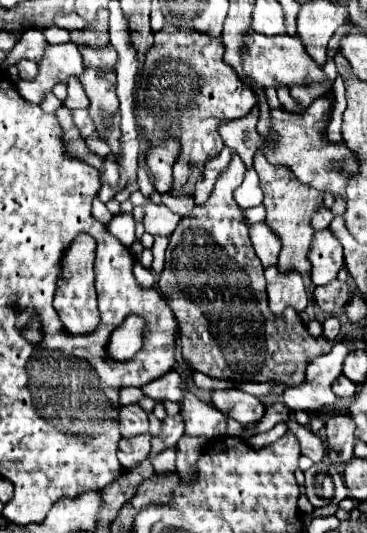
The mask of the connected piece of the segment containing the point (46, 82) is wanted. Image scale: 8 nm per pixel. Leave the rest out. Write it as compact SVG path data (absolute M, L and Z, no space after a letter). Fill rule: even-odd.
M73 42L47 46L45 58L39 64L39 76L33 82L19 80L17 90L25 100L33 104L41 104L45 94L51 92L57 82L67 82L71 76L79 78L83 70L85 66L81 52L77 46L73 46Z

